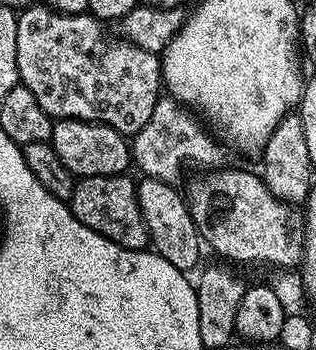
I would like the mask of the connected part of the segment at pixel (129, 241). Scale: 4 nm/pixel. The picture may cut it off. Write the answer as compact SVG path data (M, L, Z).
M127 173L101 178L82 178L77 181L72 194L72 215L86 228L106 236L114 244L127 250L142 250L149 245L150 233L144 220L144 208L140 205L137 183L128 179Z

